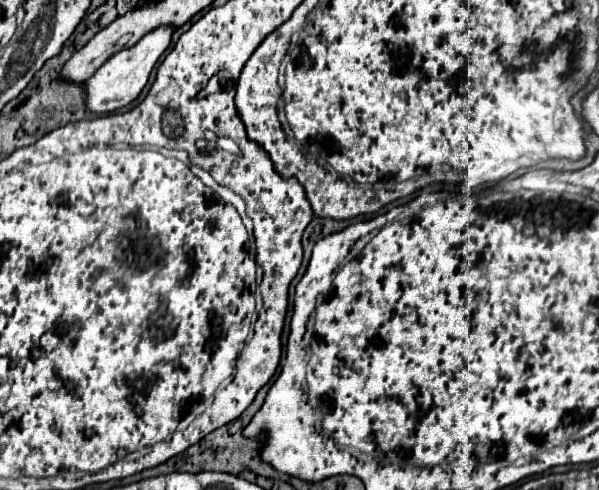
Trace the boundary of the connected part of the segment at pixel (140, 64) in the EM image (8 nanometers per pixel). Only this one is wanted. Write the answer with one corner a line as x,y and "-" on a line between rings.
158,28
158,30
150,32
150,34
146,34
132,48
126,48
126,50
118,52
116,56
112,56
110,60
106,60
96,70
96,74
86,80
86,94
88,94
86,104
88,104
88,110
92,110
92,112
114,112
114,110
130,104
132,100
136,100
138,94
142,92
142,88
146,86
148,76
150,76
156,60
168,48
172,32
174,32
174,28

